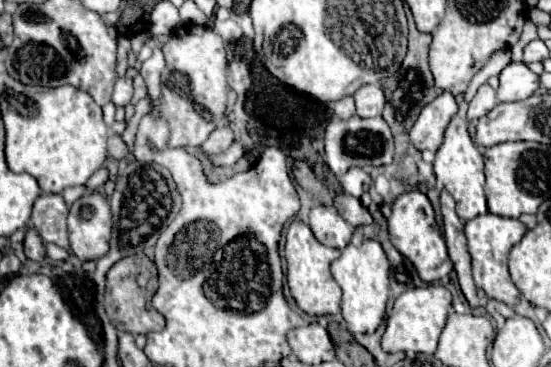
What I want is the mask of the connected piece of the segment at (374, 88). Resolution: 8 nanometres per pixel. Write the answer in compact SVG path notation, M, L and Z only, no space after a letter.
M367 84L355 92L355 104L357 104L357 116L371 118L381 116L385 106L385 96L381 90L381 84Z

